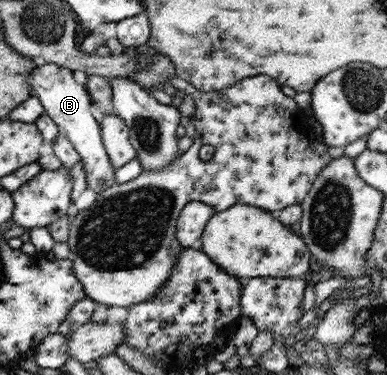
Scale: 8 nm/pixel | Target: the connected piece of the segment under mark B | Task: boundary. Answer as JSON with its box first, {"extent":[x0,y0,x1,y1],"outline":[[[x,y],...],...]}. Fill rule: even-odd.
{"extent":[26,62,116,194],"outline":[[[46,62],[42,66],[32,68],[26,81],[32,87],[34,95],[40,99],[46,114],[52,118],[62,134],[72,142],[72,146],[78,151],[84,163],[88,188],[101,194],[109,186],[114,185],[116,170],[112,167],[104,148],[99,122],[90,112],[92,102],[85,86],[76,82],[71,70],[52,62]]]}

